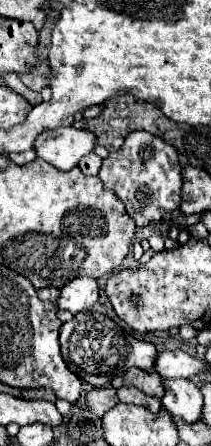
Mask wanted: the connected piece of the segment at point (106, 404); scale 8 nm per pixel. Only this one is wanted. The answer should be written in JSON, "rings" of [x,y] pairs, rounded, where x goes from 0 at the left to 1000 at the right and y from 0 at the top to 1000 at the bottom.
{"rings":[[[517,863],[517,868],[431,872],[431,877],[403,886],[403,904],[412,904],[412,917],[422,917],[441,930],[488,935],[488,926],[517,922],[526,913],[545,913],[545,908],[564,904],[564,895],[555,895],[545,872]]]}

